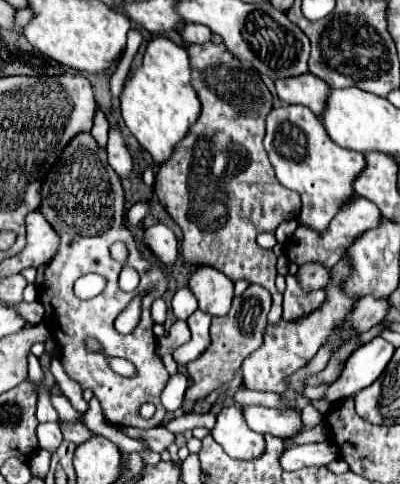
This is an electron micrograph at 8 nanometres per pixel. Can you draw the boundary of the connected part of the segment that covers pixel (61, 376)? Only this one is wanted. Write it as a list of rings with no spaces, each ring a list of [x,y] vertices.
[[[57,358],[51,360],[51,372],[53,372],[53,376],[55,376],[57,386],[61,388],[61,392],[71,400],[73,408],[75,408],[77,412],[87,412],[87,410],[89,410],[89,402],[83,400],[83,390],[81,390],[81,386],[79,386],[75,380],[71,380],[71,378],[67,376],[67,372],[63,372],[63,366],[59,364]]]

